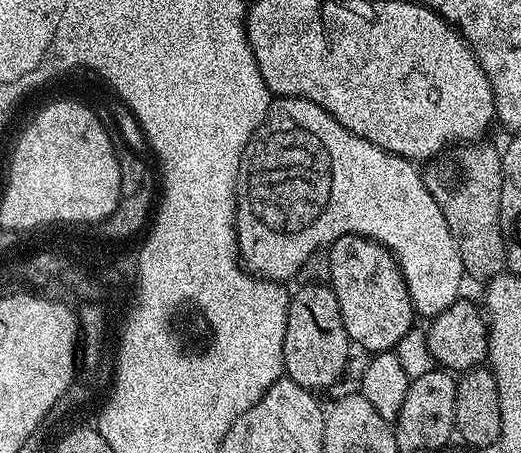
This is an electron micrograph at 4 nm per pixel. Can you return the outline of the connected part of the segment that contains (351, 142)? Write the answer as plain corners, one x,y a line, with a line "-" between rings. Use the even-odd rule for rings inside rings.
276,97
268,107
266,119
262,119
262,123
246,143
246,151
242,155
242,163
238,167
238,179
236,180
236,249
240,253
244,268
249,273
262,277
266,281
288,283
291,277
295,278
299,274
302,263
306,263
306,259
310,259
313,253
321,252
325,247
331,247
338,238
346,235
368,237
380,245
385,245
391,251
392,257
396,260
396,265
400,268
400,273
404,277
408,294
412,300
413,310
419,316
421,313
424,319
437,317
439,313
446,311
446,307
450,307
461,296
460,284
466,281
464,260
460,254
460,249
456,246
454,235
450,235
450,227
446,227
446,219
442,219
442,211
438,211
438,203
434,203
434,195
430,195
430,191
426,191
426,183
421,170
406,158
387,153
386,150
379,149
374,143
346,131
346,127
342,127
342,123
338,123
330,114
322,111
322,107
297,97

